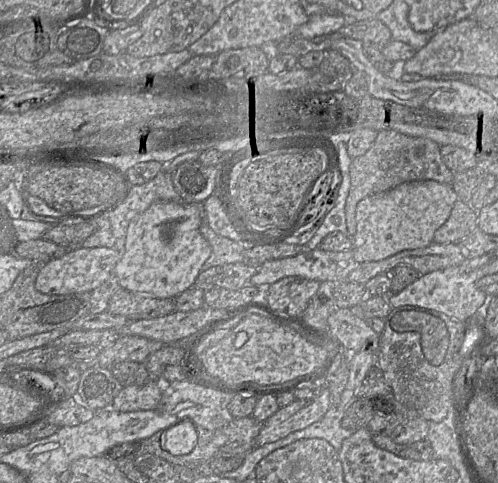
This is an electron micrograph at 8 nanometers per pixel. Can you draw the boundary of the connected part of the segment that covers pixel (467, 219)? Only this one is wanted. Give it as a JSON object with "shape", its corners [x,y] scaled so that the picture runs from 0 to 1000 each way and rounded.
{"shape":[[[920,410],[902,451],[876,476],[869,501],[880,505],[924,501],[960,474],[960,437]]]}

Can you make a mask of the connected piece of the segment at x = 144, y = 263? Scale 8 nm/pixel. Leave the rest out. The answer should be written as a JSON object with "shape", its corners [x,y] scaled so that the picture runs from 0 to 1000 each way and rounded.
{"shape":[[[307,418],[287,441],[271,447],[255,472],[247,528],[229,555],[239,590],[263,605],[321,619],[351,619],[386,594],[406,549],[424,528],[424,509],[402,482],[406,424]]]}

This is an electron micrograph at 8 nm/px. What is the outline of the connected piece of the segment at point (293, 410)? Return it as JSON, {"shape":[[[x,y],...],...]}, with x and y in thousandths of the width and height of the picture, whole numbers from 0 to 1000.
{"shape":[[[653,799],[647,814],[622,828],[598,828],[562,845],[538,865],[514,907],[514,923],[530,923],[572,907],[645,870],[663,849],[663,812]]]}

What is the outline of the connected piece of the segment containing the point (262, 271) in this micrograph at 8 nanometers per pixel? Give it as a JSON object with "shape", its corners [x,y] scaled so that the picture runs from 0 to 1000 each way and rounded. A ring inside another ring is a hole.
{"shape":[[[643,513],[614,516],[592,530],[540,538],[522,549],[498,590],[548,588],[558,580],[596,571],[622,580],[693,584],[717,553],[707,520],[655,520]]]}

